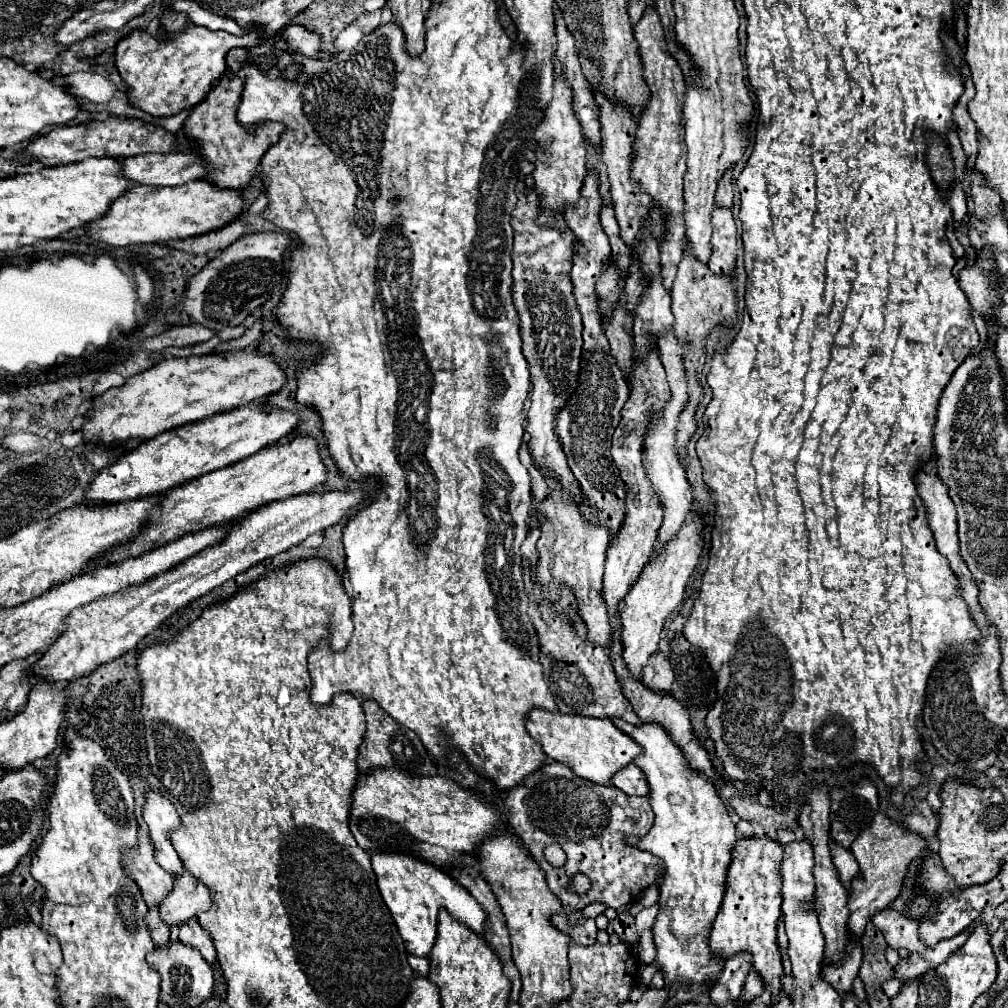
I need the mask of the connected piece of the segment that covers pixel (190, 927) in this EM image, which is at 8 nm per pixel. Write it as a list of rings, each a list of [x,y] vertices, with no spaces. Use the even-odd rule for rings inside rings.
[[[191,920],[191,924],[185,924],[183,928],[179,928],[179,938],[183,944],[189,944],[193,948],[197,948],[201,952],[201,956],[207,960],[209,966],[217,964],[217,952],[213,946],[211,936],[199,926],[197,920]]]

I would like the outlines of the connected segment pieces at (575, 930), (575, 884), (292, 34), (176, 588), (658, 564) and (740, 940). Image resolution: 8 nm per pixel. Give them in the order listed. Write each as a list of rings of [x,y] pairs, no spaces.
[[[561,908],[551,916],[551,922],[559,932],[571,936],[575,944],[593,944],[597,940],[595,920],[583,916],[583,910]]]
[[[575,874],[571,878],[571,882],[569,882],[569,890],[575,892],[575,894],[579,894],[579,896],[585,894],[589,888],[591,888],[591,882],[589,882],[589,878],[585,874]]]
[[[289,24],[285,26],[279,36],[287,42],[287,54],[301,54],[305,58],[319,58],[321,48],[319,48],[319,34],[313,30],[307,30],[301,24]]]
[[[313,490],[257,508],[255,512],[247,514],[241,524],[235,524],[221,544],[205,548],[197,556],[179,564],[175,570],[153,578],[151,582],[143,582],[143,586],[117,592],[117,596],[107,596],[95,604],[87,604],[87,608],[79,608],[79,612],[73,612],[71,624],[67,624],[69,632],[63,632],[63,636],[59,636],[59,640],[45,650],[45,654],[33,666],[33,674],[61,682],[93,672],[97,666],[133,650],[143,636],[153,632],[189,600],[207,594],[257,562],[301,544],[307,536],[325,532],[329,526],[337,524],[349,508],[363,502],[367,494],[369,492],[363,490]]]
[[[689,512],[687,524],[683,524],[683,532],[679,532],[679,536],[675,538],[675,544],[667,548],[667,556],[659,556],[659,560],[649,558],[647,568],[643,570],[643,576],[639,576],[639,584],[631,588],[631,592],[627,594],[623,612],[619,612],[621,624],[623,624],[623,630],[621,630],[623,660],[627,664],[627,670],[635,678],[643,674],[643,666],[647,664],[651,654],[657,652],[657,642],[659,642],[663,622],[671,616],[671,612],[683,600],[687,580],[691,572],[695,570],[697,560],[701,556],[701,548],[703,548],[699,528],[701,528],[701,520],[693,512]]]
[[[739,838],[735,844],[731,868],[727,874],[727,892],[723,908],[711,928],[711,948],[719,948],[723,956],[747,950],[755,956],[753,970],[757,970],[765,984],[771,986],[771,1006],[777,1004],[781,992],[781,952],[777,944],[777,920],[781,916],[781,876],[779,864],[783,860],[783,848],[769,838]]]

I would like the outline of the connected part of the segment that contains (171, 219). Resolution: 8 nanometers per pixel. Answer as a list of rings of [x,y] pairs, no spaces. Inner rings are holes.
[[[193,180],[183,186],[163,188],[147,188],[135,184],[113,202],[111,210],[103,218],[87,224],[85,230],[91,236],[91,240],[99,240],[109,246],[165,244],[173,238],[191,238],[223,228],[237,220],[245,204],[247,202],[241,190],[221,188],[207,180]]]

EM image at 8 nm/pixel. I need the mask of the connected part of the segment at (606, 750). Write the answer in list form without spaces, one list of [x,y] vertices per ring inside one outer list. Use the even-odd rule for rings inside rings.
[[[531,710],[525,718],[527,732],[537,740],[543,752],[565,766],[569,766],[579,778],[601,786],[613,786],[615,772],[633,764],[637,756],[643,754],[643,748],[625,732],[621,732],[611,720],[587,720],[581,716],[563,716],[551,714],[547,710]]]

